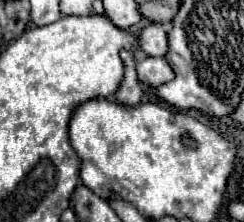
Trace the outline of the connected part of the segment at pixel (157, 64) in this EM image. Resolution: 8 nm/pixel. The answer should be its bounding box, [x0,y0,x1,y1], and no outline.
[136,58,174,88]

